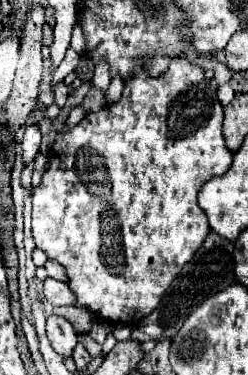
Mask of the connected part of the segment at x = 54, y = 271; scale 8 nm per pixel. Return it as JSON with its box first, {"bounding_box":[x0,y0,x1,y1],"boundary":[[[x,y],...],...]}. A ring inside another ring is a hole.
{"bounding_box":[44,261,66,283],"boundary":[[[46,261],[44,267],[46,267],[46,271],[48,271],[48,277],[66,283],[66,269],[62,269],[62,265],[58,265],[56,261]]]}

